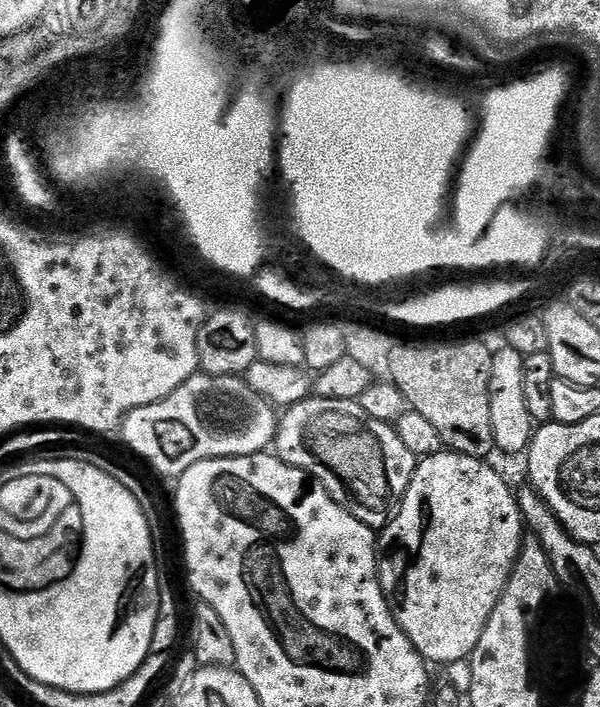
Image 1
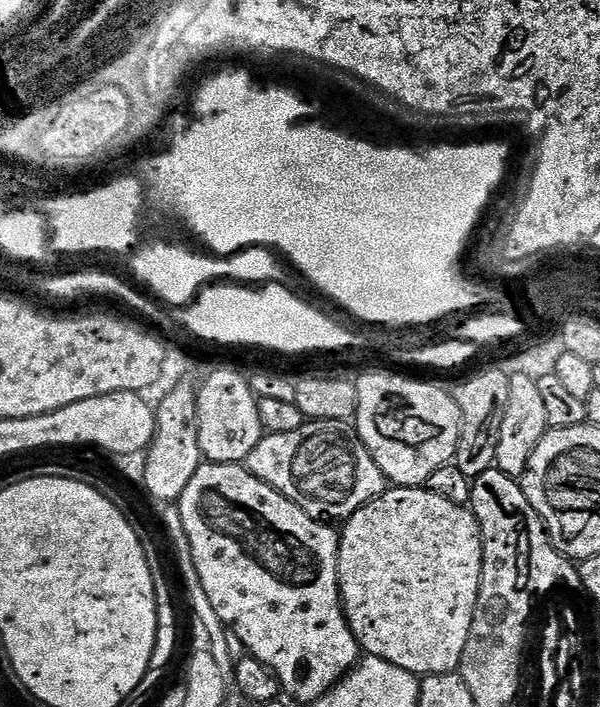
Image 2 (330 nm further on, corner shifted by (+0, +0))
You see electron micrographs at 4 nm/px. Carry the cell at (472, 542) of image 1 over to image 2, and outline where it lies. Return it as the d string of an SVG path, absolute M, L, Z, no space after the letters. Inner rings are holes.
M427 486L418 488L389 487L384 493L359 508L343 525L340 537L340 602L344 605L344 616L348 619L350 630L361 649L369 656L377 656L402 670L412 672L416 677L441 676L447 672L455 673L460 659L466 650L466 638L470 638L470 626L480 593L480 579L484 565L484 539L480 533L480 523L476 520L471 507L446 502L438 498Z

